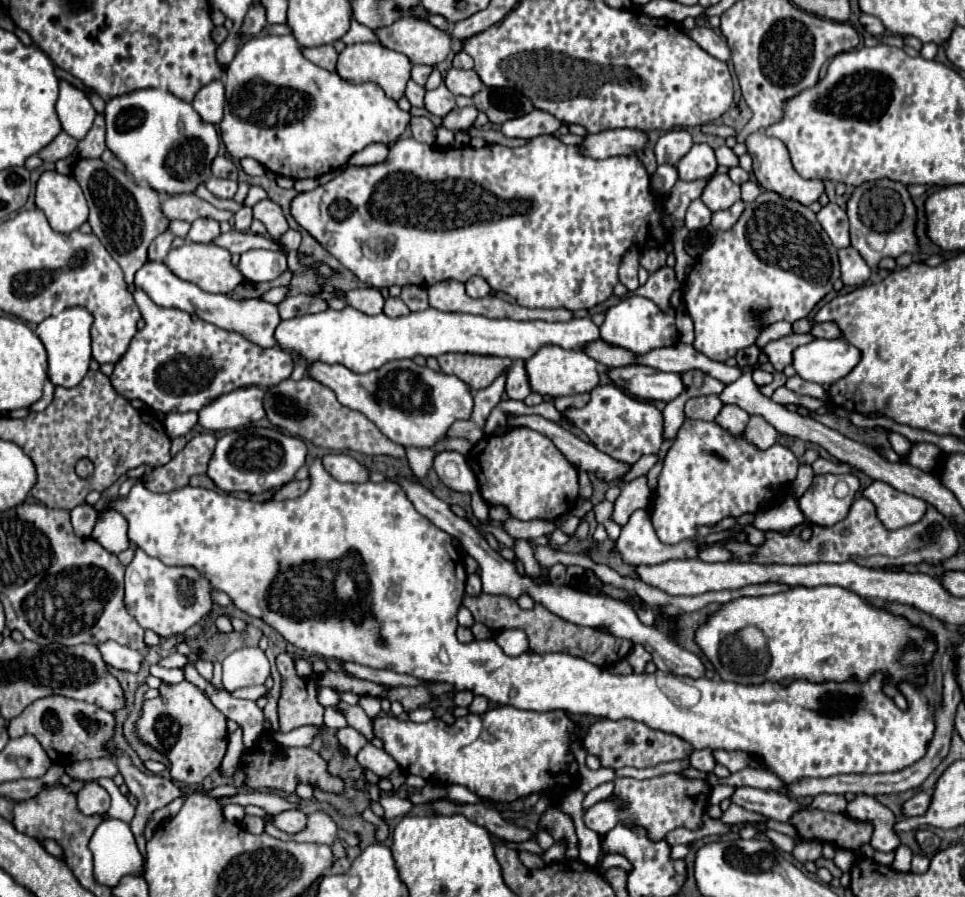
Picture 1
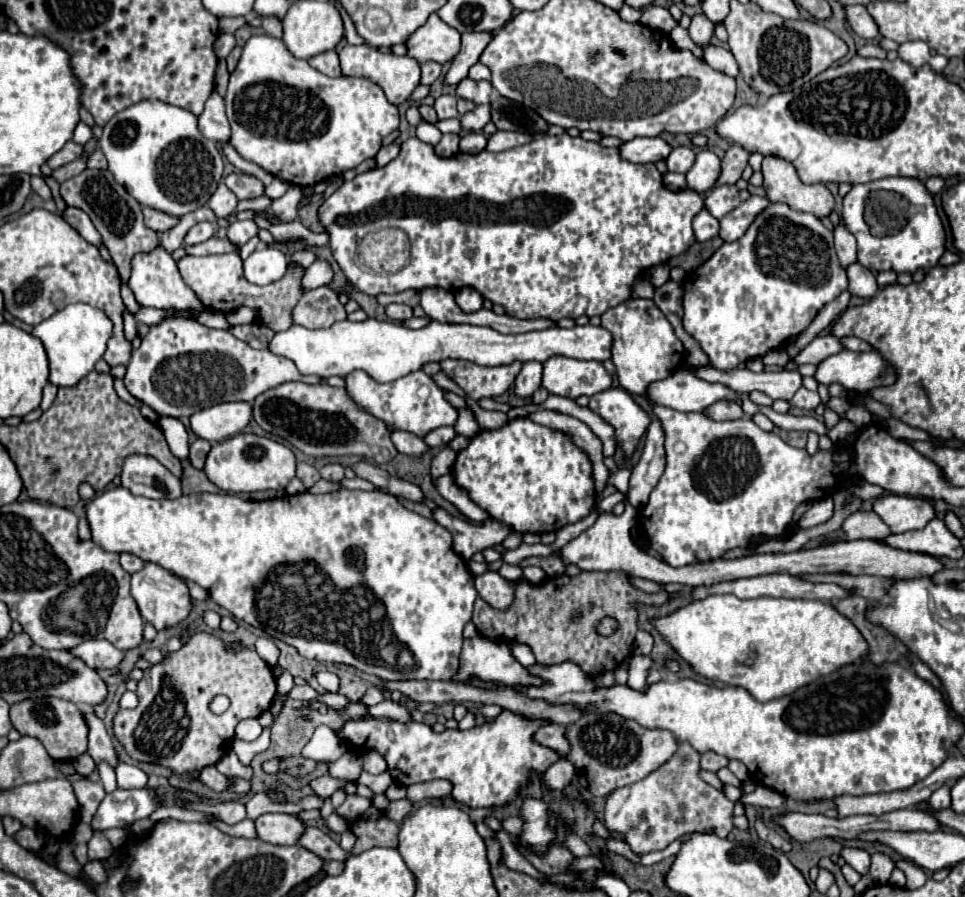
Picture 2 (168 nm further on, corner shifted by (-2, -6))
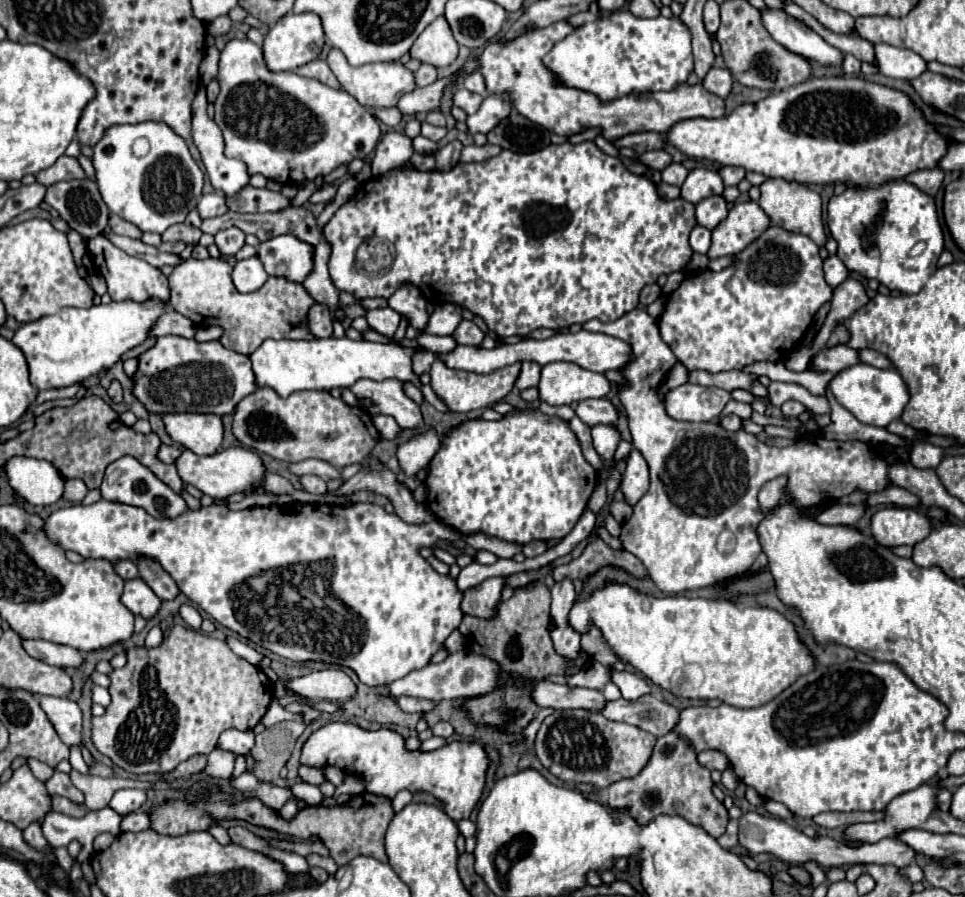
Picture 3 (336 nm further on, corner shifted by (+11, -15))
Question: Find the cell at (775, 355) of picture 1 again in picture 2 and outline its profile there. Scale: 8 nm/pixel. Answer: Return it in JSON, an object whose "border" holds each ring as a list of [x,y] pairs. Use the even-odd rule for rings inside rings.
{"border":[[[820,335],[820,337],[816,337],[804,351],[800,351],[798,357],[796,357],[796,361],[790,361],[790,363],[786,365],[786,369],[788,369],[788,371],[794,371],[794,369],[796,369],[798,365],[802,365],[802,363],[818,365],[818,363],[822,363],[822,359],[832,357],[832,355],[840,353],[842,349],[844,349],[844,347],[842,347],[842,343],[840,343],[838,337],[834,337],[834,335]]]}

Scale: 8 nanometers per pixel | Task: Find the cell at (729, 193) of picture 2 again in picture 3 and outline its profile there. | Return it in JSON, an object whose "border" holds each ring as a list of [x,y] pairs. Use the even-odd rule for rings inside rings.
{"border":[[[709,196],[697,204],[697,224],[713,230],[727,216],[727,202],[723,196]]]}

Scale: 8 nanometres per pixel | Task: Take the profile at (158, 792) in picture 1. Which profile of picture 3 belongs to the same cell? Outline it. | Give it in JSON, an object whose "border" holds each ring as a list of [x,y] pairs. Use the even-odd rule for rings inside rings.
{"border":[[[39,696],[41,708],[67,746],[81,746],[81,710],[69,698]]]}

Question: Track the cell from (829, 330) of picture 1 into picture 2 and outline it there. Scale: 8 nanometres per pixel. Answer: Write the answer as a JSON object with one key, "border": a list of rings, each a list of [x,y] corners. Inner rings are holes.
{"border":[[[842,337],[842,343],[850,351],[874,351],[874,347],[870,343],[866,343],[866,341],[858,339],[858,337]]]}

